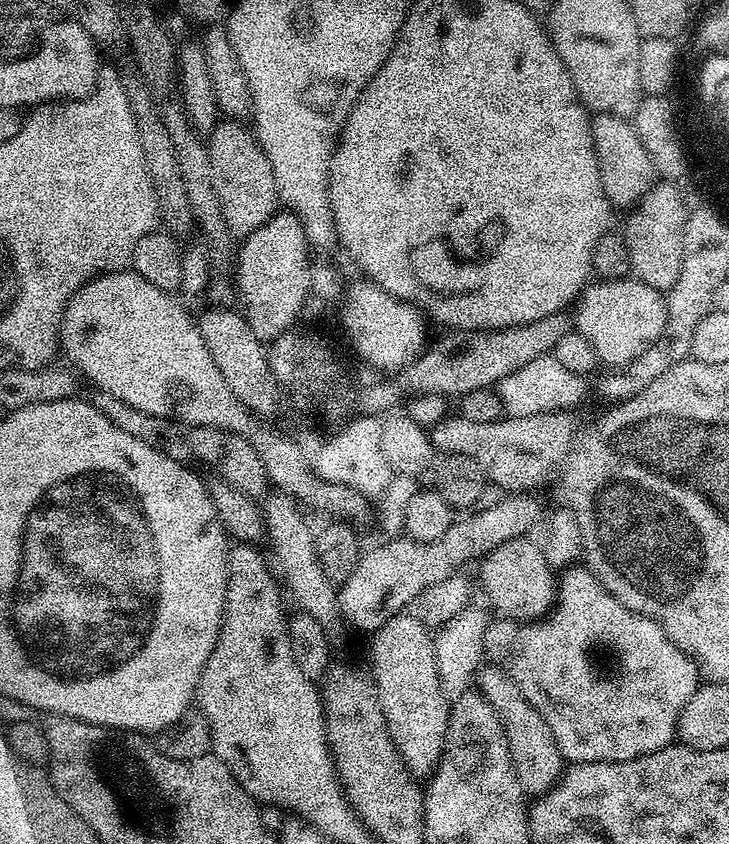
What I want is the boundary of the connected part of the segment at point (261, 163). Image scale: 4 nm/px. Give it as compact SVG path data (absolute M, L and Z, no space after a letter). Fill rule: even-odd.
M236 118L221 119L212 129L207 145L210 174L214 174L218 206L222 206L229 233L237 238L254 234L258 226L262 226L278 211L278 193L270 158L266 158L255 131Z

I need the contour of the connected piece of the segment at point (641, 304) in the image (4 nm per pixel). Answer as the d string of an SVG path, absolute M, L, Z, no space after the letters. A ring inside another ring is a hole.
M625 278L623 280L601 280L589 283L574 301L574 328L580 332L590 346L596 351L596 359L604 366L629 364L638 354L646 354L650 346L662 334L668 317L668 306L665 297L657 288L646 286L641 280Z

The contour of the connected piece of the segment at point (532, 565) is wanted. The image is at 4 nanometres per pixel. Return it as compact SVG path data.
M531 539L511 540L498 546L483 557L480 566L480 584L488 595L487 603L493 609L496 607L501 617L527 622L542 620L552 611L556 603L558 580L546 558L542 558L542 550L538 550Z

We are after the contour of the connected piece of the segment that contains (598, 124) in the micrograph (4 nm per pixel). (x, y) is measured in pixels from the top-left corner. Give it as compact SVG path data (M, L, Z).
M597 115L592 120L592 141L609 205L613 209L628 210L639 204L640 199L657 183L658 173L650 162L650 154L646 154L646 146L642 146L642 138L638 138L635 123L623 116Z

